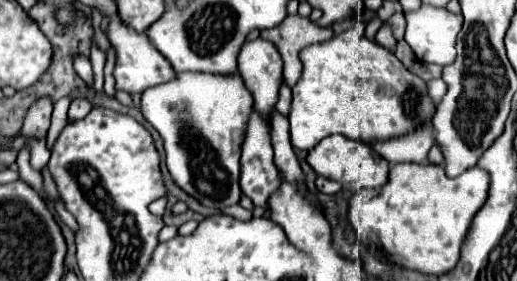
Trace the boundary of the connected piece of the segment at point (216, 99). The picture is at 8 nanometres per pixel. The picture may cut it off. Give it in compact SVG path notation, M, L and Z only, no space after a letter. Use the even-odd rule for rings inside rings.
M184 71L170 83L144 91L140 109L144 119L164 139L166 167L186 193L194 193L194 197L208 209L238 203L242 195L238 185L240 149L254 109L254 97L242 75Z

